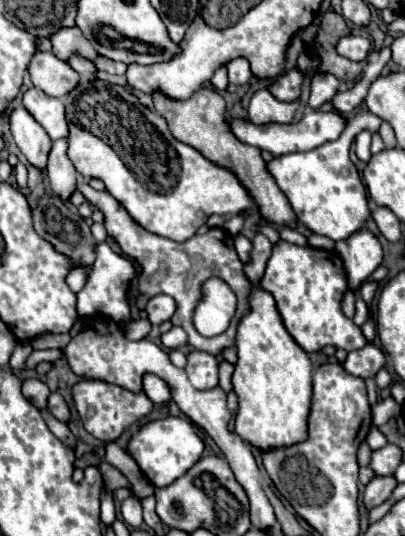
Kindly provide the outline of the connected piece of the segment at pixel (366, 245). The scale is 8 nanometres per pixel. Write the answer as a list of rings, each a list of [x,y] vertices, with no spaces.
[[[368,228],[358,230],[350,238],[336,242],[336,252],[344,262],[348,286],[352,292],[356,292],[382,264],[382,246]]]

